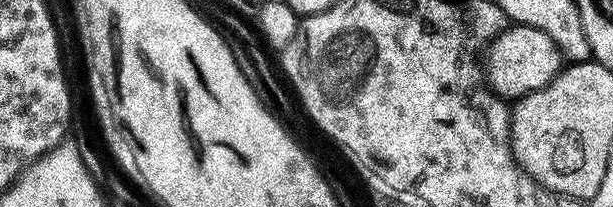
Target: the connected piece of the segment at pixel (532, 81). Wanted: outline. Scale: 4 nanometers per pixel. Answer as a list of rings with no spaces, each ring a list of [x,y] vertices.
[[[524,25],[506,26],[483,52],[485,81],[496,95],[506,101],[516,101],[532,91],[543,89],[543,85],[550,83],[561,72],[562,66],[563,56],[555,41],[551,41],[543,29]]]

